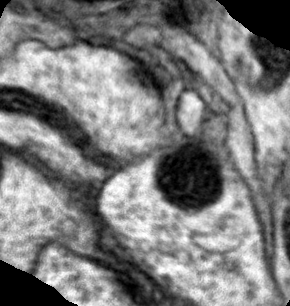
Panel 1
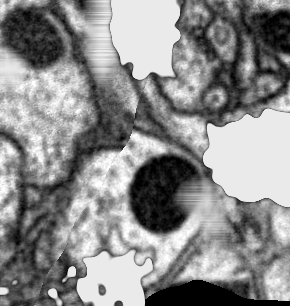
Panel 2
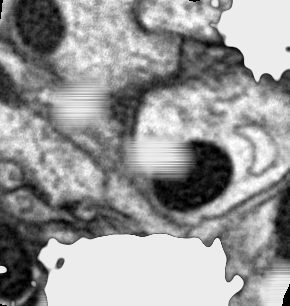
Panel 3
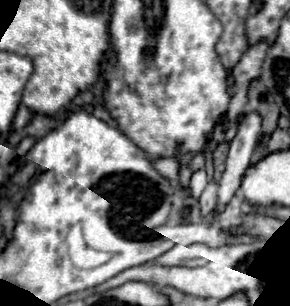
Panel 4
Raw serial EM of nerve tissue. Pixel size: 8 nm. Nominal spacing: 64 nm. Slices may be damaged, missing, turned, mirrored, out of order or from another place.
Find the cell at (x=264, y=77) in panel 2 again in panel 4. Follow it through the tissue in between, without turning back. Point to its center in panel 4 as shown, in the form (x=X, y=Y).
(x=280, y=140)

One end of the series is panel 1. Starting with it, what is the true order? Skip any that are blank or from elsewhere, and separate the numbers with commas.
1, 4, 3, 2

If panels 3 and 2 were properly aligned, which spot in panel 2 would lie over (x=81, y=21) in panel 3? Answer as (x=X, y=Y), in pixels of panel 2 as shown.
(x=22, y=82)

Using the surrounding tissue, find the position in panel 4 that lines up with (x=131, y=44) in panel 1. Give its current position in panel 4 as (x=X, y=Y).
(x=233, y=111)

